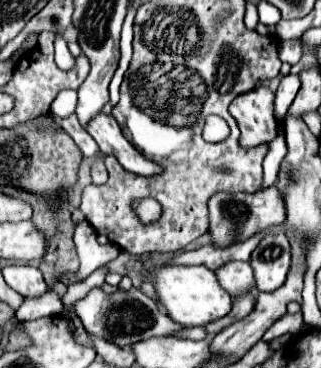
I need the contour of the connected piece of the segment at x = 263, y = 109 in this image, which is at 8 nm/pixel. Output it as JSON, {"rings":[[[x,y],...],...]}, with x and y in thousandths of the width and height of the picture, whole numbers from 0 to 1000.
{"rings":[[[813,234],[782,250],[745,255],[720,277],[713,304],[745,337],[751,402],[794,402],[857,375],[850,266],[857,255],[832,234]]]}

